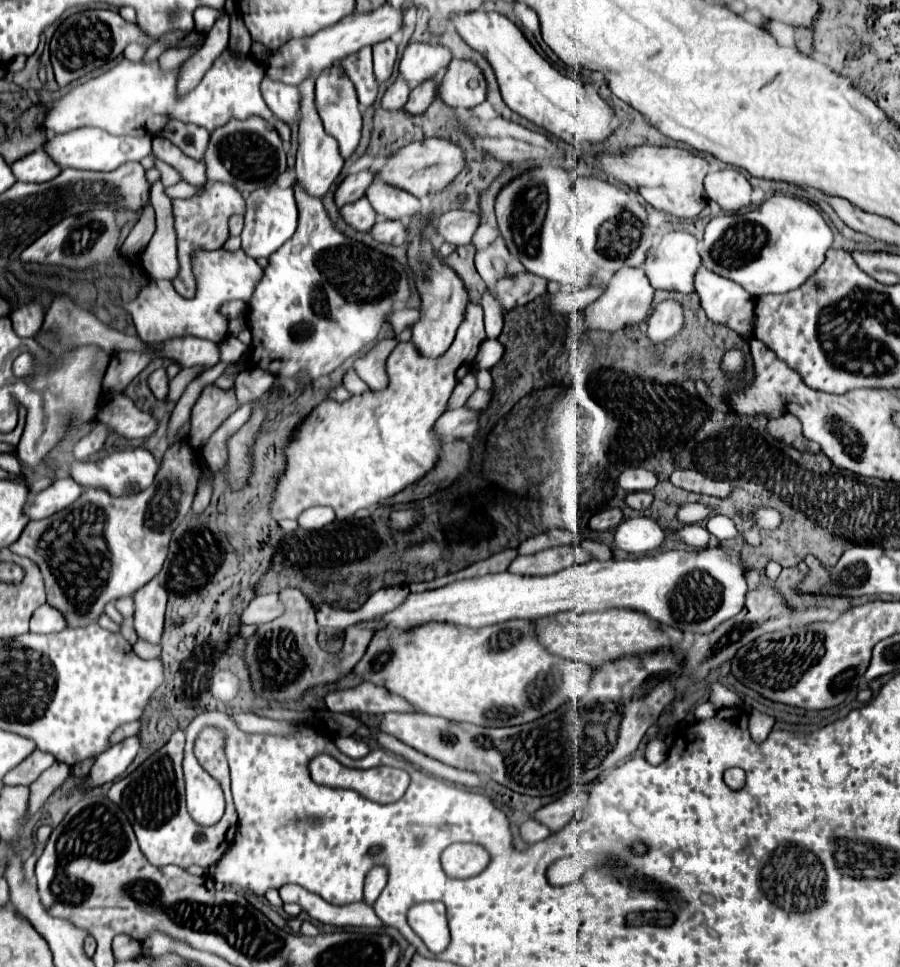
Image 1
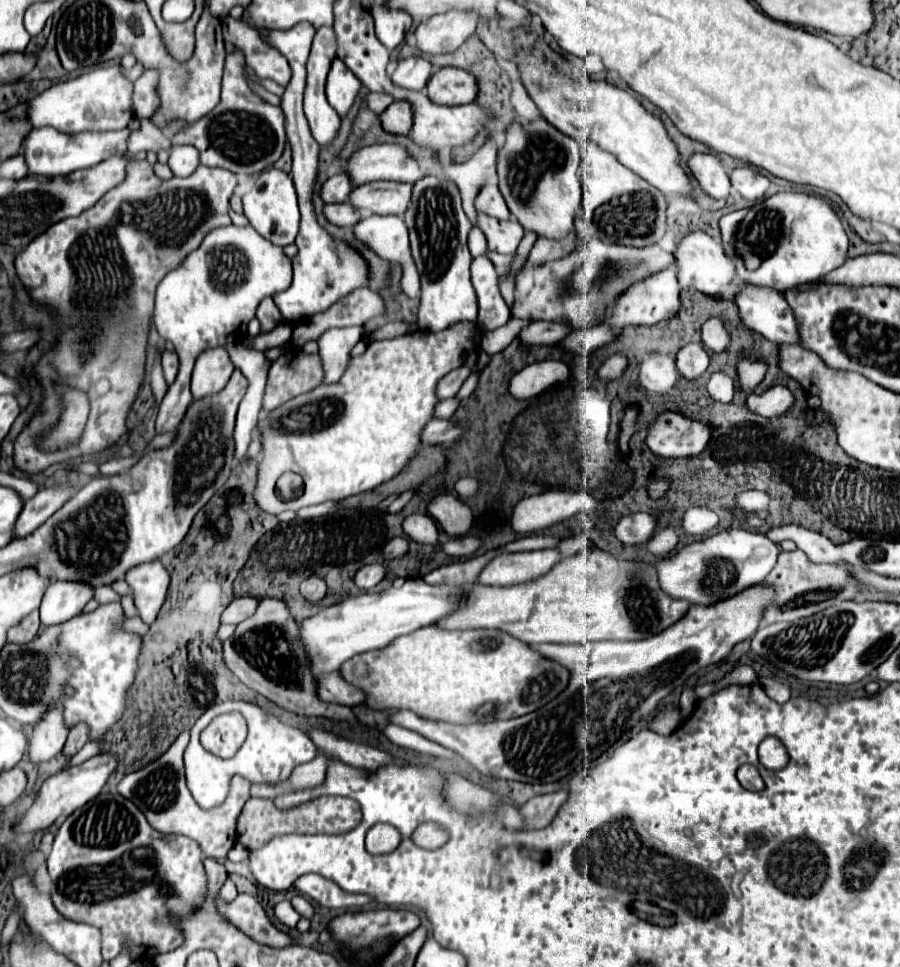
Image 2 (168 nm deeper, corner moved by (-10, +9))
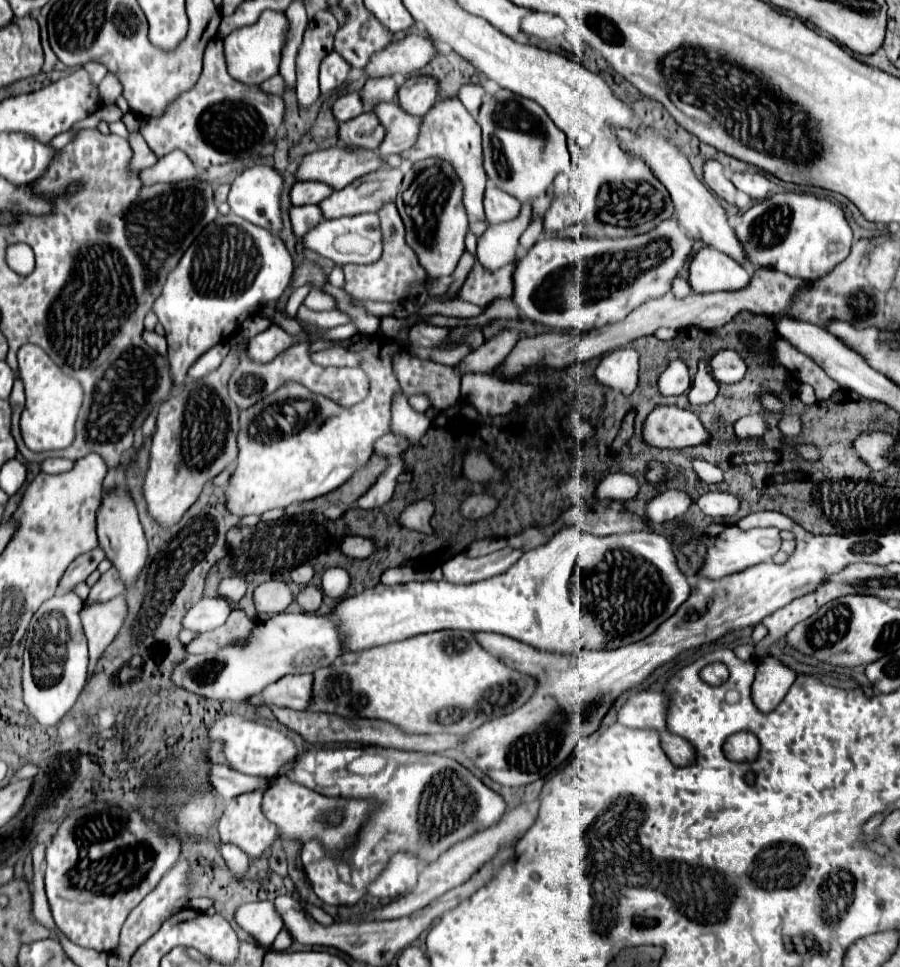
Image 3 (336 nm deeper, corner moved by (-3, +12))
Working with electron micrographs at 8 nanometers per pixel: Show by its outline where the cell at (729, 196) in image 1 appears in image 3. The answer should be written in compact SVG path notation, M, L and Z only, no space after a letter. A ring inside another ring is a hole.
M743 171L743 173L733 173L731 175L731 183L747 193L751 199L765 199L769 195L769 181L763 173L753 173L753 171Z

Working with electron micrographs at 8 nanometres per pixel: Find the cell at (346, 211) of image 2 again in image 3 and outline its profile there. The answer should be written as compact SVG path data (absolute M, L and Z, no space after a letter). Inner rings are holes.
M299 205L299 207L291 207L289 215L291 215L293 233L297 237L307 235L307 231L315 229L323 221L323 211L319 211L319 205Z

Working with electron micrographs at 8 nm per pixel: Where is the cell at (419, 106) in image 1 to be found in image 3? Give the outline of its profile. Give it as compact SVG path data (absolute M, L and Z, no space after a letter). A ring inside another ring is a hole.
M375 111L363 113L347 123L339 125L339 139L345 141L349 147L361 147L361 149L379 149L379 145L385 139L385 127L381 125Z

